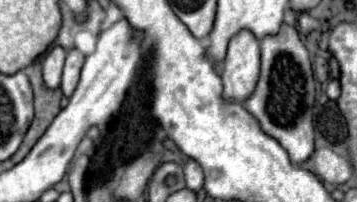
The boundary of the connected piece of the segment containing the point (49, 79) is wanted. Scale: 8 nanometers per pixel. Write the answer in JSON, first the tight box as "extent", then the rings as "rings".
{"extent":[42,46,66,90],"rings":[[[52,46],[44,56],[42,56],[42,68],[44,68],[44,84],[54,90],[60,88],[62,80],[62,68],[64,68],[64,56],[66,52],[60,46]]]}

